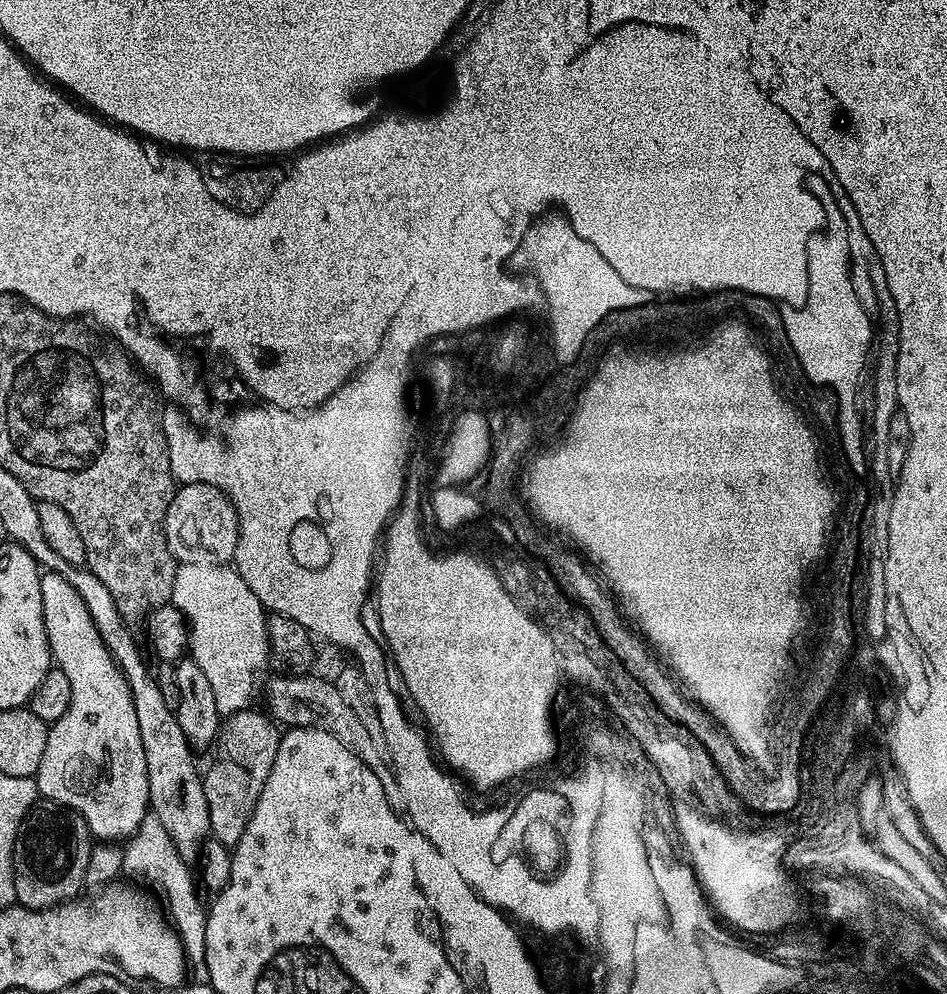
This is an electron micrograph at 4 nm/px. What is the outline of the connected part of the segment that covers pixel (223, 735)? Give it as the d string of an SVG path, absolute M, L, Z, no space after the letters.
M245 710L235 712L220 725L220 734L215 741L217 760L203 773L206 790L206 806L210 806L211 839L229 846L235 846L242 838L250 818L254 814L254 806L258 806L258 798L262 794L262 786L266 786L266 778L270 778L270 770L274 766L274 758L280 754L281 729L271 715L263 711Z

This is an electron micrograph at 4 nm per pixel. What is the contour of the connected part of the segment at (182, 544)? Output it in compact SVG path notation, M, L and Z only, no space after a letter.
M185 484L177 487L176 496L170 502L164 533L168 549L180 564L214 566L228 564L235 557L240 527L234 506L221 488L209 484Z

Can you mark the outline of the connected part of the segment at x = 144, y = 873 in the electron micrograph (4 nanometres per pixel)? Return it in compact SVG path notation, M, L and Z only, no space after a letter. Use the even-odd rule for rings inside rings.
M149 811L143 816L139 828L125 843L123 866L124 872L146 880L153 880L155 886L164 898L164 910L169 923L175 928L183 943L185 957L189 963L202 962L205 958L205 918L207 909L201 902L196 886L198 884L193 869L185 862L178 848L174 846L170 834L163 829L158 816Z

